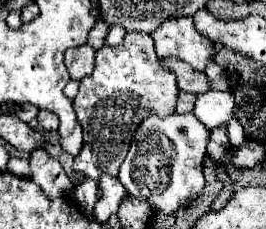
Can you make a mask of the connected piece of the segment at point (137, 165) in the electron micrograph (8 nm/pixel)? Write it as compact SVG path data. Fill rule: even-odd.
M150 113L132 137L130 151L120 167L118 179L132 197L150 201L154 209L164 213L174 213L176 209L190 205L204 189L202 159L208 137L210 131L192 113L172 113L168 117Z

